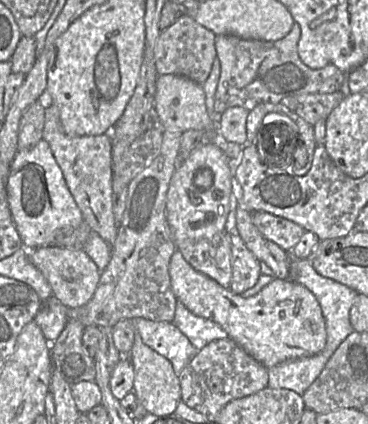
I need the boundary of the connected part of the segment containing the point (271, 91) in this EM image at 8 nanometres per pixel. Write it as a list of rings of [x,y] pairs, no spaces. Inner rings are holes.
[[[294,24],[282,39],[264,41],[243,39],[236,35],[217,35],[215,48],[220,62],[220,78],[215,92],[214,111],[223,113],[231,107],[243,107],[248,111],[262,103],[280,103],[285,97],[312,93],[350,93],[347,74],[329,64],[313,69],[305,65],[298,55],[301,28]]]

